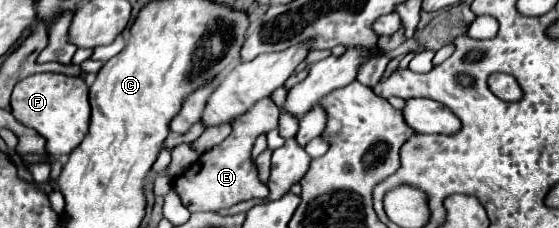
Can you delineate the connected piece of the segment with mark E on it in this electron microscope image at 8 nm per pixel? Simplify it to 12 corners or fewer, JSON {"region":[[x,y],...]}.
{"region":[[264,98],[232,134],[174,180],[190,212],[230,208],[270,190],[252,164],[280,110]]}

